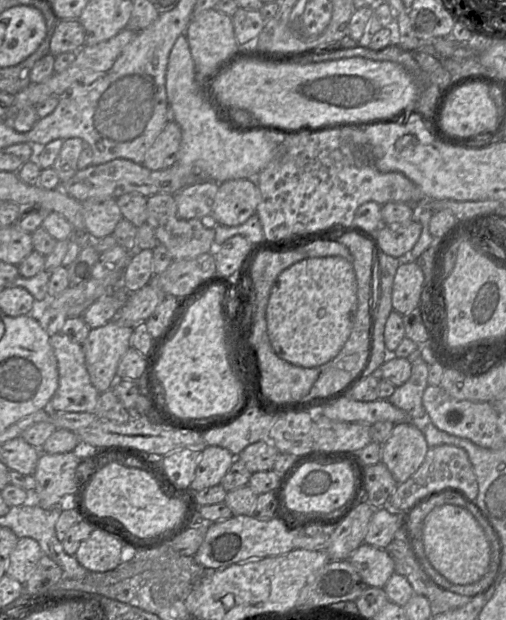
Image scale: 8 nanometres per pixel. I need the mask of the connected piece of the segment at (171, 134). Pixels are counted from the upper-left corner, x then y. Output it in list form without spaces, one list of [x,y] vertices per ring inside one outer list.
[[[170,119],[145,153],[143,165],[150,170],[167,169],[175,164],[180,148],[182,131]]]

